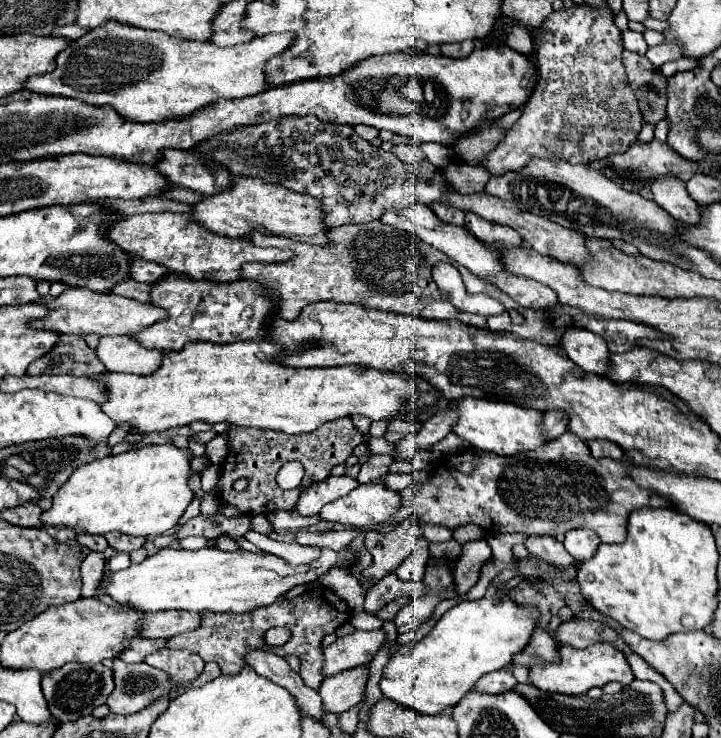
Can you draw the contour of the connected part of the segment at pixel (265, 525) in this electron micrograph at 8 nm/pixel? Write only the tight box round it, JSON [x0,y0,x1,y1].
[250,515,272,535]

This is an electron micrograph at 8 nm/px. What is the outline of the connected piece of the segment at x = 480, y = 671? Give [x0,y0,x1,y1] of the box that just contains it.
[380,587,538,715]

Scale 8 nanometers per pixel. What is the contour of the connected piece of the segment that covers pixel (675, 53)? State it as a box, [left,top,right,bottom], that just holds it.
[645,42,683,69]

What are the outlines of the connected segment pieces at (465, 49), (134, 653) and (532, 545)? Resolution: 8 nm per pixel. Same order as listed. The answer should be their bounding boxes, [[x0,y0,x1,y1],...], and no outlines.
[[440,41,474,59],[120,639,168,663],[524,535,576,567]]

